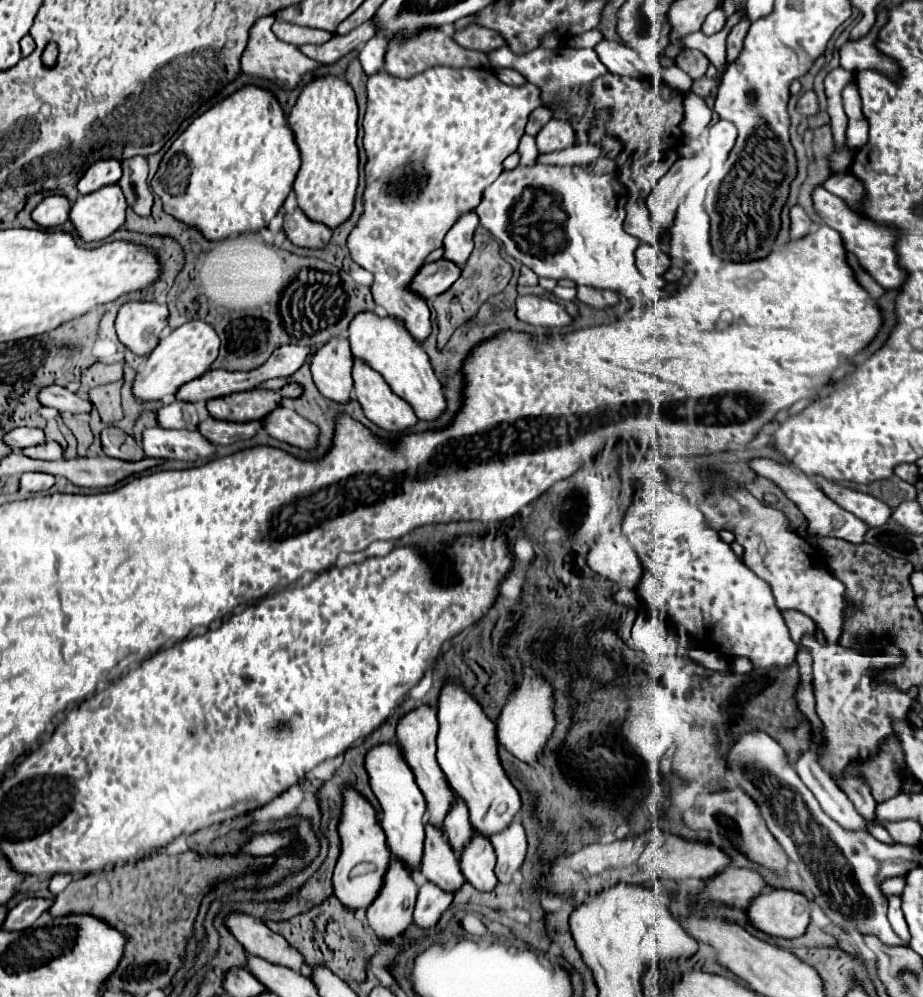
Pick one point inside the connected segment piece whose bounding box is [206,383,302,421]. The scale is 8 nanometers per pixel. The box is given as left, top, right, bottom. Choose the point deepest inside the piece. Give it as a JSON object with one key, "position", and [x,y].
{"position":[256,404]}

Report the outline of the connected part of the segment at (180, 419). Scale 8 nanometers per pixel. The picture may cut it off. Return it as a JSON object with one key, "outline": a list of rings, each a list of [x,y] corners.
{"outline":[[[174,401],[170,405],[160,407],[158,411],[158,423],[164,429],[176,429],[176,427],[198,427],[200,419],[196,413],[196,405],[190,401]]]}

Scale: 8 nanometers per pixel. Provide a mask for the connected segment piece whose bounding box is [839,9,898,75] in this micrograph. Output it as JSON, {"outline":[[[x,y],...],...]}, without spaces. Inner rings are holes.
{"outline":[[[886,9],[878,13],[874,31],[870,31],[870,35],[866,39],[858,41],[847,41],[840,49],[840,66],[850,71],[860,71],[860,69],[876,69],[876,71],[886,71],[886,75],[890,75],[890,71],[898,71],[898,67],[894,67],[894,63],[890,63],[890,59],[882,59],[882,55],[878,55],[878,51],[874,51],[874,37],[878,33],[878,29],[882,27],[882,23],[886,23]]]}

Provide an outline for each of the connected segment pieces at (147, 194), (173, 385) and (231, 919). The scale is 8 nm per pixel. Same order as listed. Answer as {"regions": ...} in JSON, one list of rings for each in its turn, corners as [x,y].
{"regions":[[[[144,157],[124,159],[122,161],[122,179],[118,181],[128,207],[140,215],[148,217],[152,209],[152,191],[148,187],[148,163]]],[[[190,321],[174,329],[156,345],[156,349],[146,357],[144,369],[138,371],[138,375],[134,377],[132,381],[134,399],[140,403],[148,403],[176,395],[184,383],[202,377],[210,369],[210,365],[218,357],[218,347],[220,347],[218,335],[204,321]]],[[[228,913],[224,917],[224,925],[252,955],[258,955],[276,965],[284,965],[292,971],[300,971],[306,963],[304,957],[292,949],[278,933],[270,931],[262,921],[246,913]]]]}

